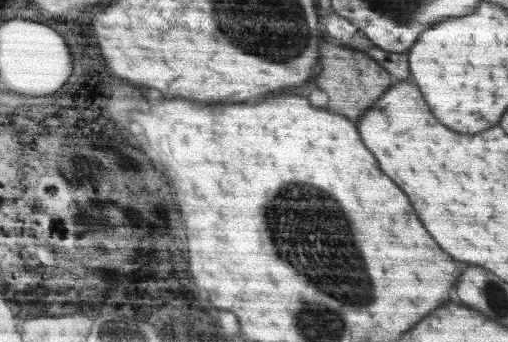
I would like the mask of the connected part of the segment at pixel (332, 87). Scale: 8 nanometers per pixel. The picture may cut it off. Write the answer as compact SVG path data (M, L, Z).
M325 42L325 48L321 50L320 68L317 75L317 86L329 97L328 110L348 116L349 120L360 120L372 104L376 104L381 96L391 88L391 74L383 65L367 56L364 52L351 50L346 46L340 46L335 42Z

